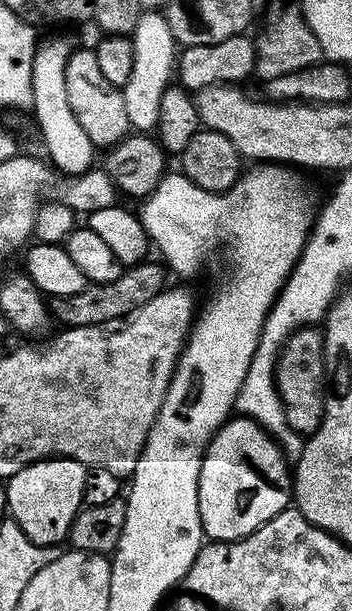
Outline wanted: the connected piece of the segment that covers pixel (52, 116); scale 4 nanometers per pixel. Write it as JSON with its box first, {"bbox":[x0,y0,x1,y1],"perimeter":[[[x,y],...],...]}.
{"bbox":[31,36,95,177],"perimeter":[[[53,36],[50,40],[42,39],[35,50],[35,58],[31,66],[31,86],[33,87],[33,106],[31,115],[37,119],[37,128],[41,131],[41,140],[45,143],[44,155],[48,163],[58,173],[66,177],[82,176],[94,167],[93,152],[95,145],[87,138],[87,130],[79,126],[79,118],[75,118],[75,110],[71,110],[71,102],[67,102],[67,86],[65,71],[69,55],[75,51],[61,36]]]}

